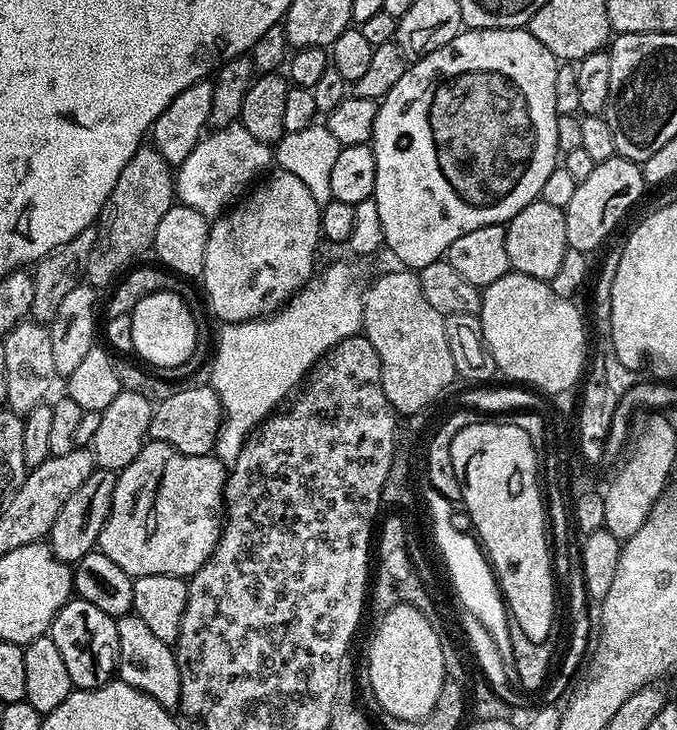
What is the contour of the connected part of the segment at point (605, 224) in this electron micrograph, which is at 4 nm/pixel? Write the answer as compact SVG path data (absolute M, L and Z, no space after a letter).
M619 154L599 161L596 168L590 170L590 178L577 183L574 198L570 198L567 208L564 209L568 247L592 254L600 243L603 245L613 235L611 232L615 230L616 223L635 206L636 199L644 191L644 173L637 161L625 160Z

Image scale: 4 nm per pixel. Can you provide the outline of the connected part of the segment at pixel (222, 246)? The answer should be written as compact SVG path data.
M283 170L274 172L261 179L239 203L229 207L223 216L213 219L208 229L202 292L206 297L206 308L208 304L209 310L224 324L254 320L279 309L284 301L300 291L314 276L312 267L316 264L316 247L322 244L321 206L314 202L313 195L301 179Z

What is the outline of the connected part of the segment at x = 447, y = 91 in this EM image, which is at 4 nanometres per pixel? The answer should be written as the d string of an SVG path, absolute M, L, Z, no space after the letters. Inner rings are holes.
M527 27L522 28L469 28L460 31L446 46L421 56L419 60L409 63L408 69L398 78L394 90L385 94L379 101L378 118L374 118L374 130L370 147L376 159L376 190L374 199L377 202L378 215L381 219L384 244L408 270L419 270L430 266L430 262L441 259L449 246L458 242L462 234L470 234L470 230L478 230L491 224L507 225L508 221L518 214L530 202L540 199L540 191L546 178L558 166L558 122L554 106L554 78L558 61Z

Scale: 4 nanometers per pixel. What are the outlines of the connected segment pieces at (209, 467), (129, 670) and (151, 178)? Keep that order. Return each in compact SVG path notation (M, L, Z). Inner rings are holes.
M149 439L138 458L117 475L108 521L100 531L99 551L134 578L146 574L190 578L212 557L216 543L220 541L225 483L225 461L215 455L182 454L166 442Z
M134 614L119 617L118 626L118 665L119 679L124 683L142 690L150 698L154 698L162 707L175 709L180 702L180 675L173 645L162 642L162 638L150 631L146 622Z
M142 146L134 158L126 162L122 174L118 174L118 182L114 182L114 190L110 190L110 198L106 198L104 208L100 211L96 244L86 269L87 283L97 290L103 290L121 274L127 273L130 266L139 261L136 259L151 249L158 222L162 222L166 210L170 210L173 203L174 176L166 158L158 154L155 146Z

